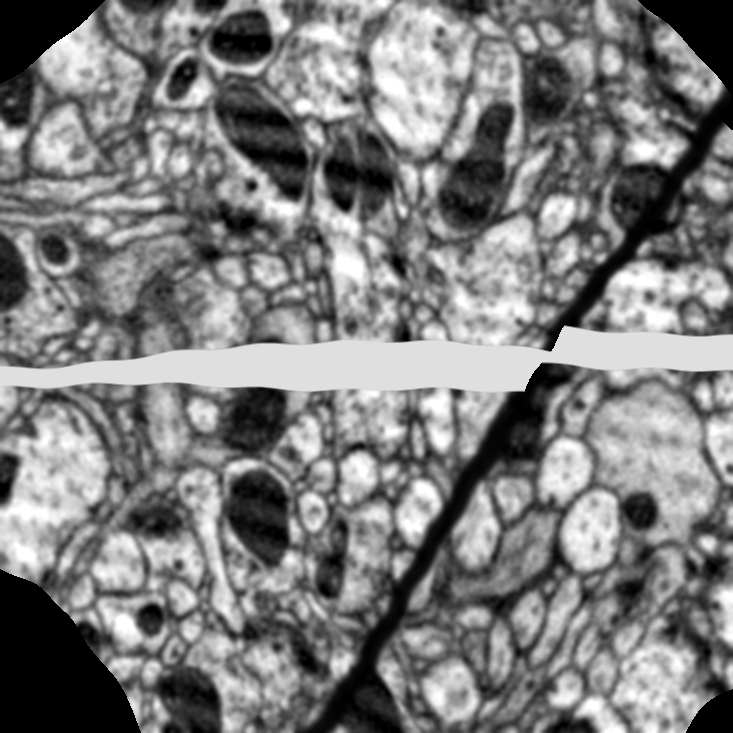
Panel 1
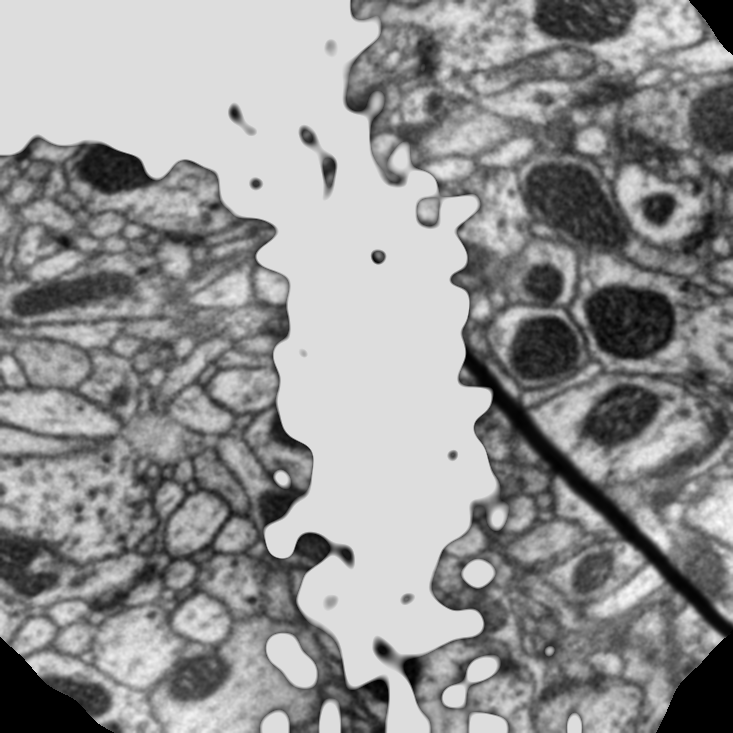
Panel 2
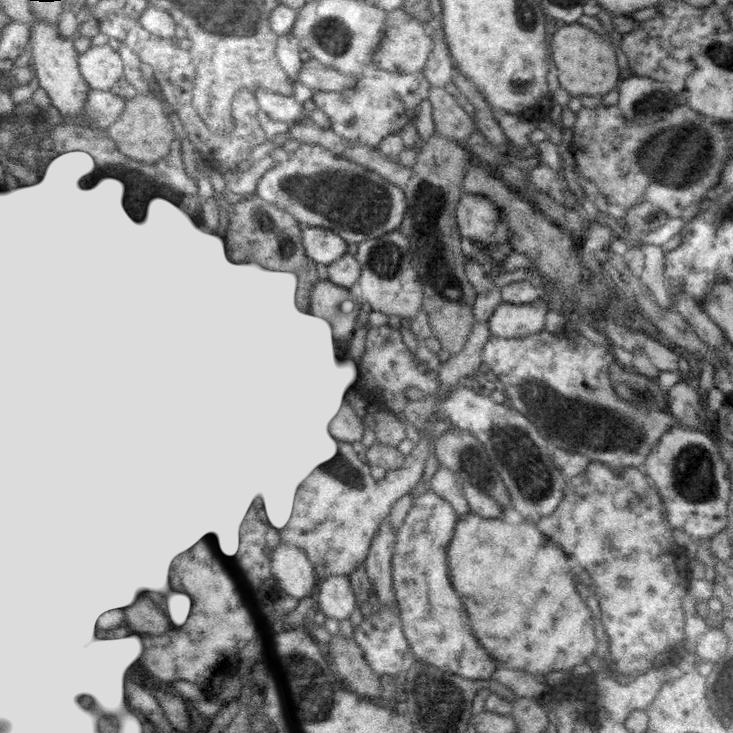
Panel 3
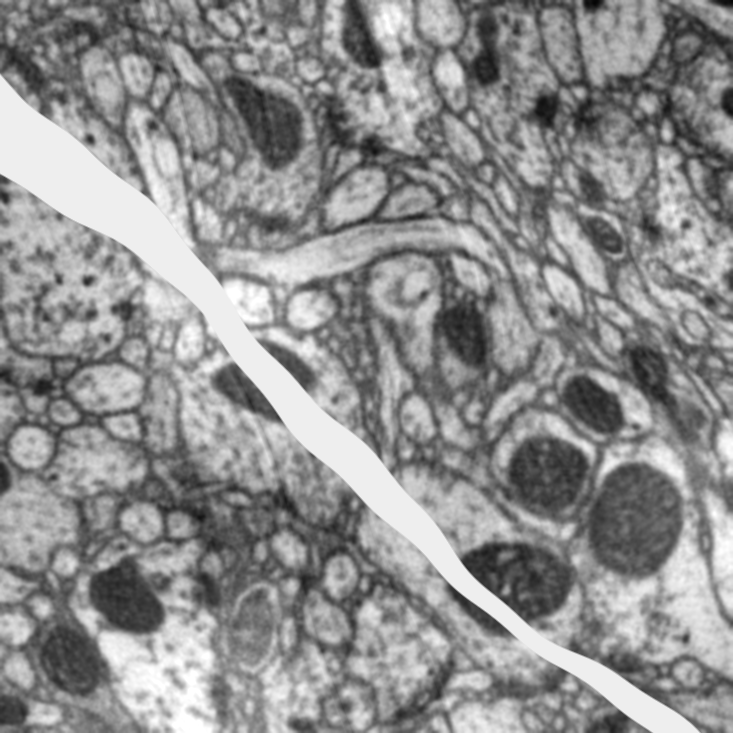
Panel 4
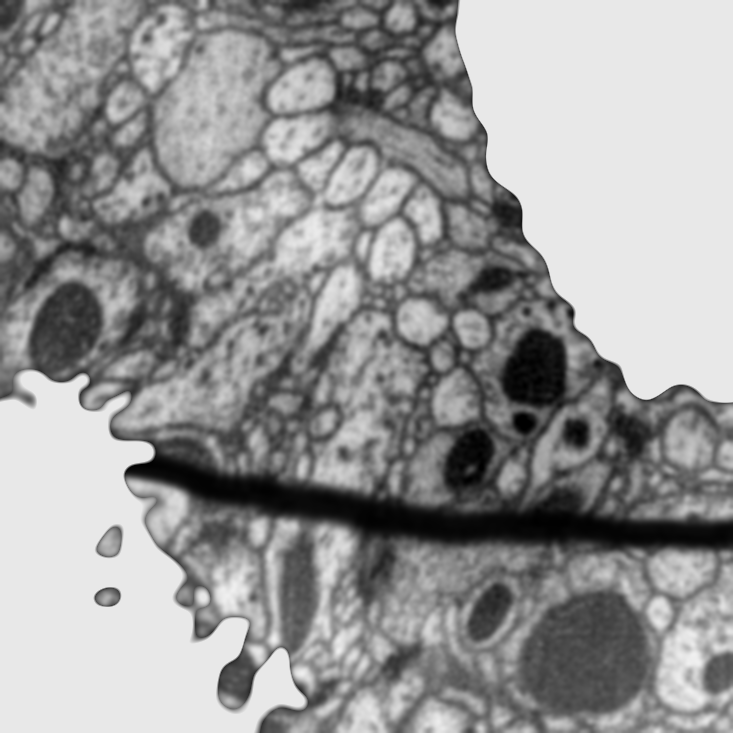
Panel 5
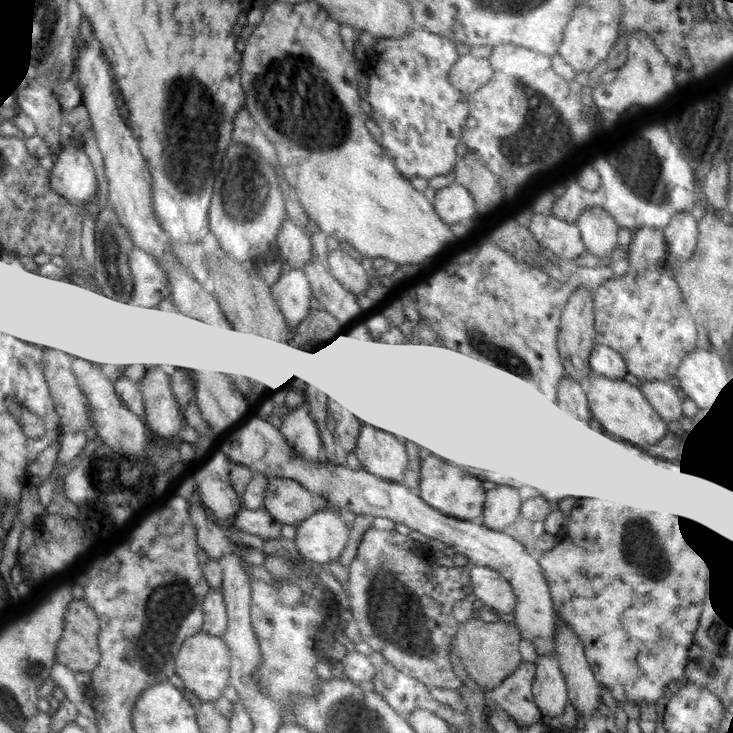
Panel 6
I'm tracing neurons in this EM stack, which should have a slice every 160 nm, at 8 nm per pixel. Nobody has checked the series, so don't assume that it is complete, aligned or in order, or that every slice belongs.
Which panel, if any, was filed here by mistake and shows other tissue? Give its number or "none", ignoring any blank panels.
none

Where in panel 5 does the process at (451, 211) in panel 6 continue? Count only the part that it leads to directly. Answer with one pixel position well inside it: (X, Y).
(98, 398)

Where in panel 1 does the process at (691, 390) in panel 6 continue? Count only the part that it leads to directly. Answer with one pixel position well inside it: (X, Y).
(588, 532)

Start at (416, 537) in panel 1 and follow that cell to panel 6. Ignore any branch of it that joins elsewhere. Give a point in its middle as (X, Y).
(382, 454)

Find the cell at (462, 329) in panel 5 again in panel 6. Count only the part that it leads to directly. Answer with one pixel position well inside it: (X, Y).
(321, 537)

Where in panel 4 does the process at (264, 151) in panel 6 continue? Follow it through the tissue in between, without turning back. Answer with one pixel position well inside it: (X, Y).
(561, 531)

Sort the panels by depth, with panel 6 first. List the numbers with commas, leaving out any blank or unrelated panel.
6, 4, 2, 3, 1, 5

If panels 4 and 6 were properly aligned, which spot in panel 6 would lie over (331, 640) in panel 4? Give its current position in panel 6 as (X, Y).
(476, 148)

